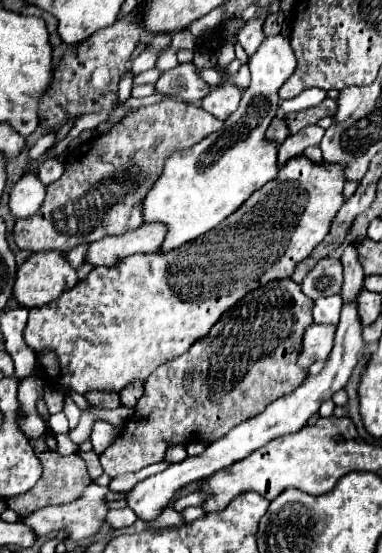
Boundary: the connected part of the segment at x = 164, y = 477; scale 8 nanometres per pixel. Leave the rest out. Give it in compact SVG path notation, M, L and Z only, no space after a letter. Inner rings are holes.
M357 296L353 302L345 302L343 310L341 310L341 320L337 324L337 336L335 336L335 346L333 352L329 354L325 368L321 370L321 374L317 376L309 376L293 394L275 400L273 404L269 404L265 408L265 412L261 412L259 416L235 426L225 438L219 438L217 442L213 442L213 446L209 446L203 454L193 456L193 458L185 458L179 464L171 464L167 470L145 478L143 482L139 482L129 494L127 494L127 504L129 508L137 514L139 520L143 522L153 522L159 518L159 514L169 506L169 502L173 500L173 496L177 494L177 490L181 490L183 486L187 486L189 482L195 480L203 480L207 476L211 476L217 470L229 468L231 464L243 460L245 456L249 456L253 450L265 446L269 440L295 432L299 428L303 428L309 420L309 416L313 416L315 412L319 412L321 402L329 400L337 390L345 388L357 360L359 360L359 352L363 348L363 338L361 338L361 318L359 318L359 308L357 308Z

